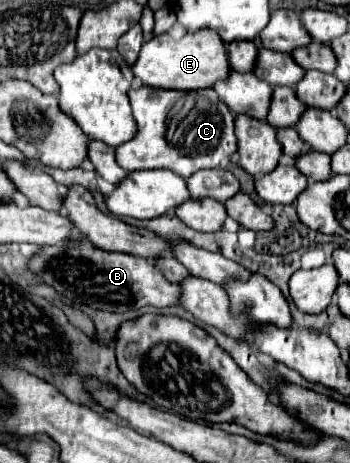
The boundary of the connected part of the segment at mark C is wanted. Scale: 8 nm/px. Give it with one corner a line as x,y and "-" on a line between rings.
139,86
129,90
129,100
131,100
131,110
133,118
137,122
137,132
135,136
119,144
115,148
115,160
121,168
125,170
149,170
149,168
167,168
181,178
189,178
193,172
201,168
219,168
223,160
229,160
231,154
237,150
237,138
233,134
233,114
229,108
217,98
217,94
211,88
203,90
163,90
163,88
149,88
149,86

